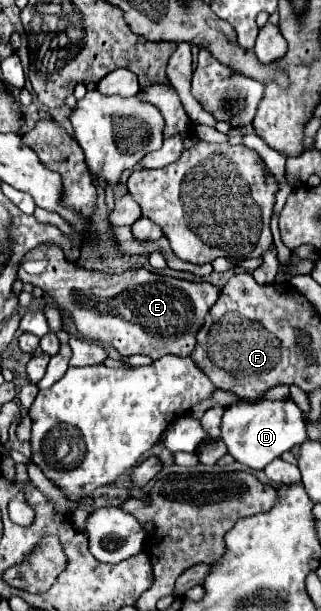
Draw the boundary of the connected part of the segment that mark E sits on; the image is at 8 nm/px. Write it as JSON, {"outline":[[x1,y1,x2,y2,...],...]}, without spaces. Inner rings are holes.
{"outline":[[54,245,30,250,18,268,18,278,46,294,52,294,58,306,72,316,78,332,98,344,114,346,122,356,146,354,152,360,160,356,190,356,196,334,204,324,204,316,216,304,218,288,212,284,184,282,170,276,152,274,144,268,126,270,124,274,106,276,76,266,68,266,62,250],[42,264,44,272,36,278,34,270]]}

